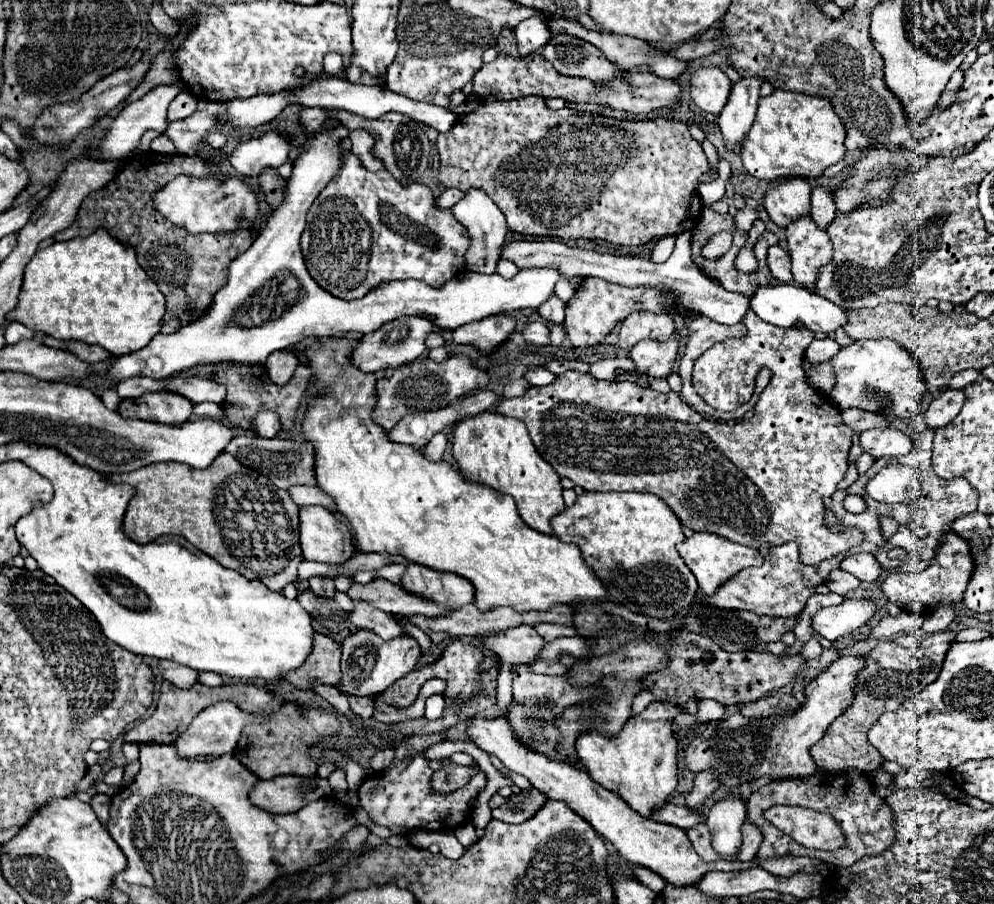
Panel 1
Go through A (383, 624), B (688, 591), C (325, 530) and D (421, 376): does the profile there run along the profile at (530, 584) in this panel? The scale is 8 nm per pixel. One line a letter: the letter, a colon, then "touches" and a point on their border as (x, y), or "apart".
A: apart
B: touches (584, 562)
C: touches (351, 531)
D: touches (374, 408)

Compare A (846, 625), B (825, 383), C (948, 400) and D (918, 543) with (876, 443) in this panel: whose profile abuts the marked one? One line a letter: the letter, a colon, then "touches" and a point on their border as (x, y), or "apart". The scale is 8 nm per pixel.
A: apart
B: apart
C: apart
D: touches (911, 445)

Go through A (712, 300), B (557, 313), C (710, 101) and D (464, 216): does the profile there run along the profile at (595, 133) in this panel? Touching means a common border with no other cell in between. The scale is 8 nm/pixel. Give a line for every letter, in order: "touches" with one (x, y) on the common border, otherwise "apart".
A: touches (684, 231)
B: apart
C: apart
D: touches (492, 200)

